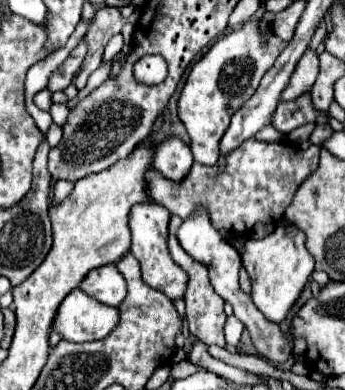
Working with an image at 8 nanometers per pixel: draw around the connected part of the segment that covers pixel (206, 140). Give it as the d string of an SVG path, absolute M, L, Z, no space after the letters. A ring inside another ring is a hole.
M251 17L249 21L245 21L245 25L241 29L237 29L237 31L233 31L229 35L219 37L215 41L215 45L193 65L193 69L191 69L191 73L187 77L187 83L185 83L185 87L181 91L181 97L179 97L179 119L187 127L187 133L189 133L189 139L191 139L189 147L193 151L195 163L201 163L201 165L207 165L207 167L217 163L217 159L219 159L219 141L221 141L223 133L227 131L233 113L255 93L261 77L273 65L273 61L281 53L281 49L285 49L285 45L287 45L285 41L275 37L273 33L269 33L267 45L265 45L261 41L257 23L259 23L259 19Z

